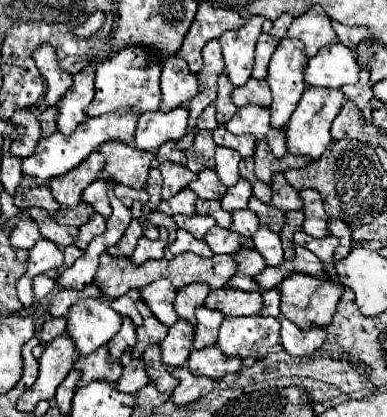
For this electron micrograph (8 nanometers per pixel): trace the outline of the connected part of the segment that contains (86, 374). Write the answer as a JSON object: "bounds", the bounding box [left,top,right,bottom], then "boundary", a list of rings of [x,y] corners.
{"bounds":[74,348,122,386],"boundary":[[[98,348],[98,352],[92,352],[90,356],[80,356],[74,362],[74,368],[82,372],[80,386],[90,384],[94,380],[104,380],[104,382],[116,382],[122,374],[122,366],[118,362],[110,362],[106,358],[106,348]]]}

